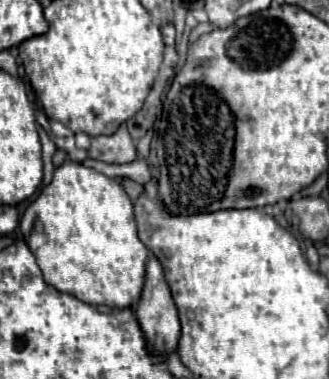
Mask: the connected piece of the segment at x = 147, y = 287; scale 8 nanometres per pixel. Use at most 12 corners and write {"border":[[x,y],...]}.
{"border":[[154,255],[136,317],[152,353],[176,351],[178,309]]}

